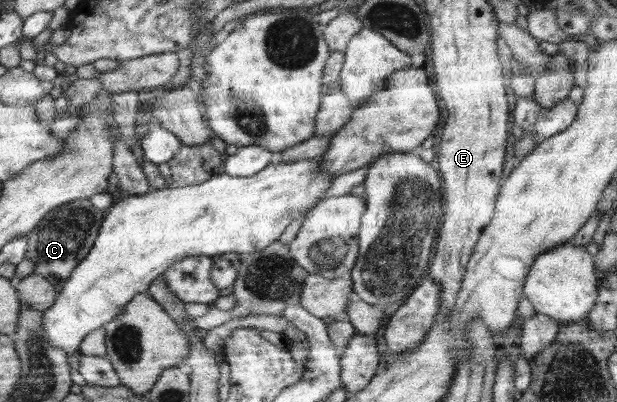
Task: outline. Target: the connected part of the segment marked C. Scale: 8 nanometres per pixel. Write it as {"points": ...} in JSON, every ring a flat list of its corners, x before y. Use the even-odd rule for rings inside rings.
{"points":[[77,199,74,202,65,203,55,207,40,221,39,225,26,235,27,252,25,257,35,263,34,274,42,275,49,280,68,279,72,271,87,258,95,239,102,229,106,212,96,209,89,199]]}

